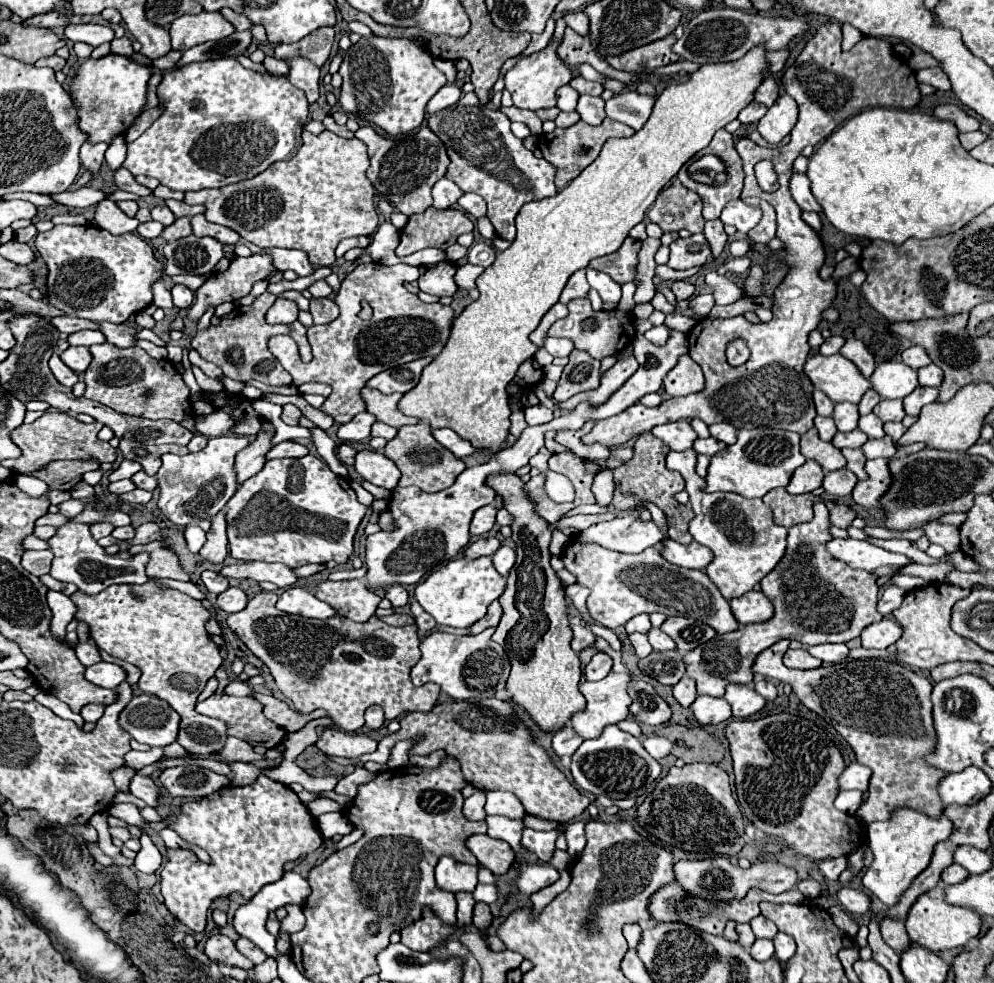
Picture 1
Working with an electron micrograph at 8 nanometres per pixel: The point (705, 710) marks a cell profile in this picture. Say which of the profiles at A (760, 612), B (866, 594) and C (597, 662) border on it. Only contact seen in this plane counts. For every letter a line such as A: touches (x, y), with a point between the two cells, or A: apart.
A: apart
B: touches (710, 695)
C: apart

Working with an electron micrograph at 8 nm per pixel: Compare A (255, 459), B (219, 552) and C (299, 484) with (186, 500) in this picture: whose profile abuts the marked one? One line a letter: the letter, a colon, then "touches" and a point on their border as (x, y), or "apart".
A: touches (233, 463)
B: touches (216, 514)
C: touches (230, 497)

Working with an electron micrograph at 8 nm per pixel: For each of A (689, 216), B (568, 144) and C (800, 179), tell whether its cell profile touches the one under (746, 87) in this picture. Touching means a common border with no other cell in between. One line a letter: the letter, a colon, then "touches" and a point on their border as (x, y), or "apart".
A: touches (656, 197)
B: touches (596, 158)
C: apart

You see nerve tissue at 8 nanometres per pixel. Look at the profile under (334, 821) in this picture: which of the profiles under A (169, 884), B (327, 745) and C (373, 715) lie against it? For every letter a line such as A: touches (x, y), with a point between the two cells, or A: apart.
A: touches (318, 829)
B: apart
C: apart

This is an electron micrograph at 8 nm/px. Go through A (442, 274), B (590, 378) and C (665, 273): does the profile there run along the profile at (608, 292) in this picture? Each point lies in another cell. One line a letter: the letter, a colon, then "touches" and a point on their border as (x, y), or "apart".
A: apart
B: apart
C: apart

